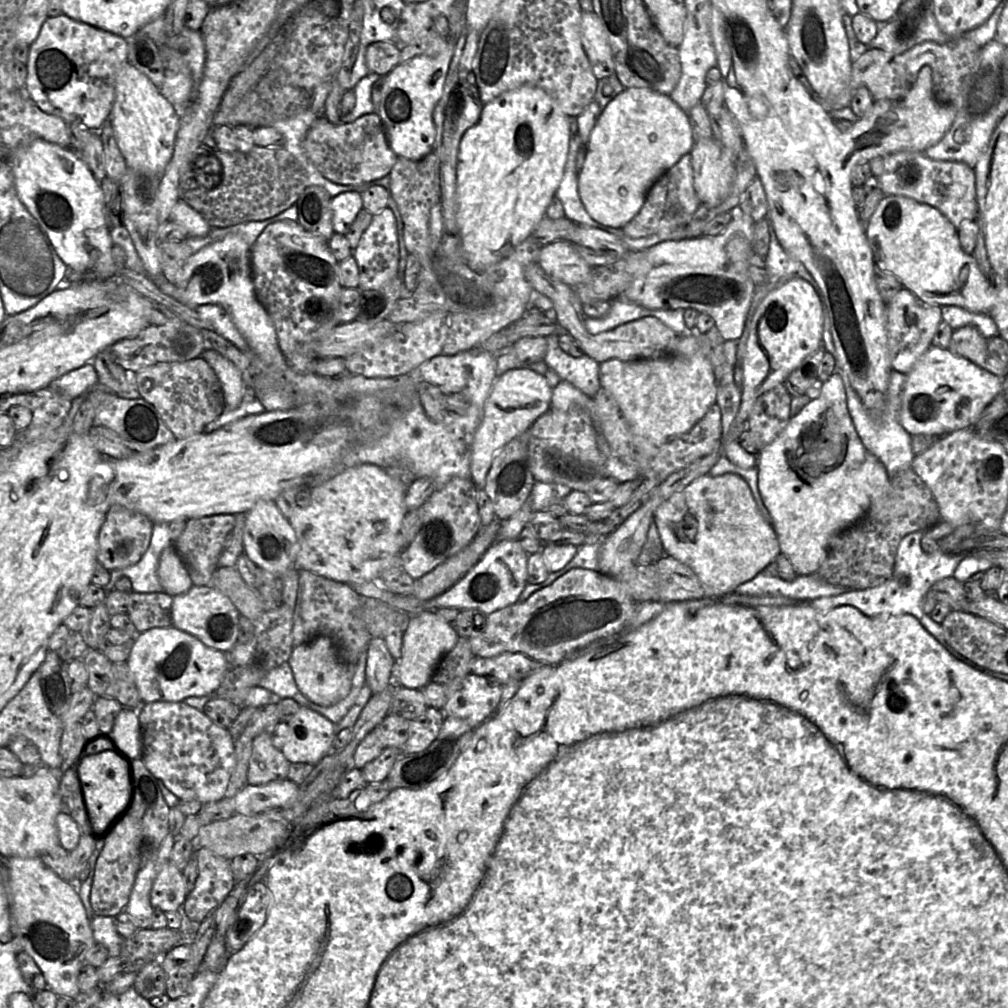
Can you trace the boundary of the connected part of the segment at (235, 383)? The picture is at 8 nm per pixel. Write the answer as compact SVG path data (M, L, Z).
M206 348L201 357L216 373L225 403L225 410L236 409L244 400L244 379L236 365L212 348Z

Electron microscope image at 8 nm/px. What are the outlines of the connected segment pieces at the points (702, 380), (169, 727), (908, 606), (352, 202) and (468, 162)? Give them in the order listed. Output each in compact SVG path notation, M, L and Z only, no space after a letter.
M703 353L685 358L607 360L599 365L599 381L601 389L612 395L634 431L655 443L665 443L691 430L717 396L713 367Z
M154 701L138 709L142 730L142 760L146 768L180 801L218 801L230 792L235 765L235 739L228 728L216 725L202 710L184 701Z
M924 531L907 534L897 548L892 577L885 583L864 590L849 591L835 596L821 597L809 601L810 605L821 612L828 612L841 606L852 606L868 617L880 615L904 615L910 614L918 619L921 625L954 656L962 656L955 652L945 641L941 624L934 622L929 614L921 609L920 602L923 595L933 584L943 578L952 577L958 564L967 554L944 553L940 549L927 554L921 548L921 539Z
M356 191L340 193L333 198L332 208L334 231L346 235L357 215L364 208L362 195Z
M523 86L518 89L514 89L514 90L505 92L502 95L496 97L491 102L484 105L484 108L482 110L482 113L481 113L481 116L478 122L475 125L473 125L472 127L470 127L462 137L460 147L459 147L458 164L457 164L456 197L457 197L457 221L458 221L458 225L460 229L460 246L465 256L465 263L469 266L470 269L474 271L485 270L488 267L500 261L501 259L507 257L517 246L519 246L521 243L523 243L527 238L529 238L533 234L533 232L535 231L539 223L545 217L547 207L549 203L551 202L552 198L555 196L556 191L559 187L559 184L563 178L565 163L567 161L567 155L568 155L568 150L569 150L569 142L571 139L571 118L575 118L577 120L577 117L578 116L576 117L567 116L563 111L560 110L560 108L557 106L555 101L551 98L551 96L545 90L538 88L538 87L533 87L533 86Z

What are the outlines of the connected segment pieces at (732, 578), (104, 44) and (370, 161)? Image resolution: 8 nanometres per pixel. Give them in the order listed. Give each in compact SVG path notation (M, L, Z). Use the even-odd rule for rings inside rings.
M735 474L703 475L660 504L654 513L653 523L665 553L690 567L708 596L716 601L735 593L739 585L765 570L781 553L772 522L759 510L748 483Z
M63 13L48 17L36 40L30 45L27 61L26 93L41 110L55 115L66 124L81 124L92 131L99 131L110 118L115 101L116 78L127 63L127 40L119 35L76 21Z
M376 112L363 115L349 124L333 124L321 116L308 131L303 147L326 178L342 185L361 185L388 176L398 159Z

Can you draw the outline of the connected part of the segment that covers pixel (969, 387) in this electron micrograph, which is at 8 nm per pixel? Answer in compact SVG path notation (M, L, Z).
M930 346L916 363L904 386L900 423L911 435L935 438L971 429L987 405L1001 392L1002 378L957 356L948 348Z

